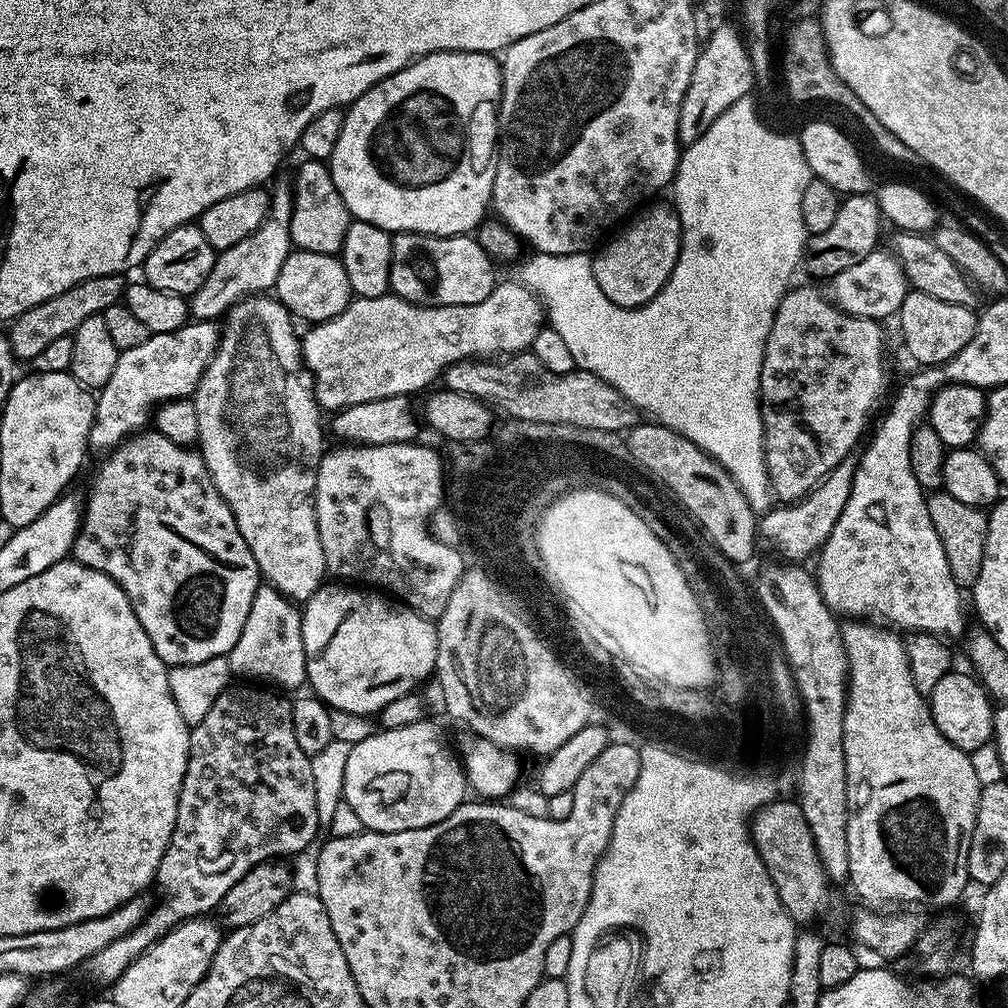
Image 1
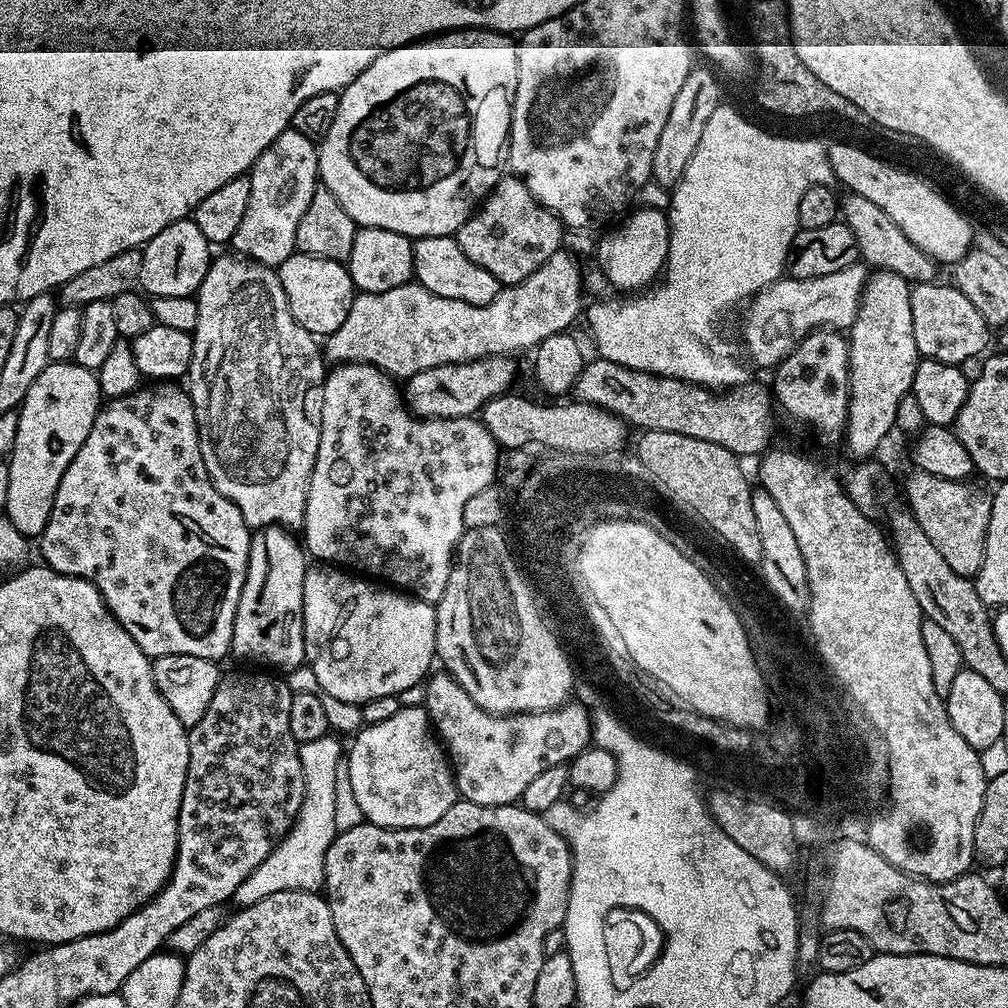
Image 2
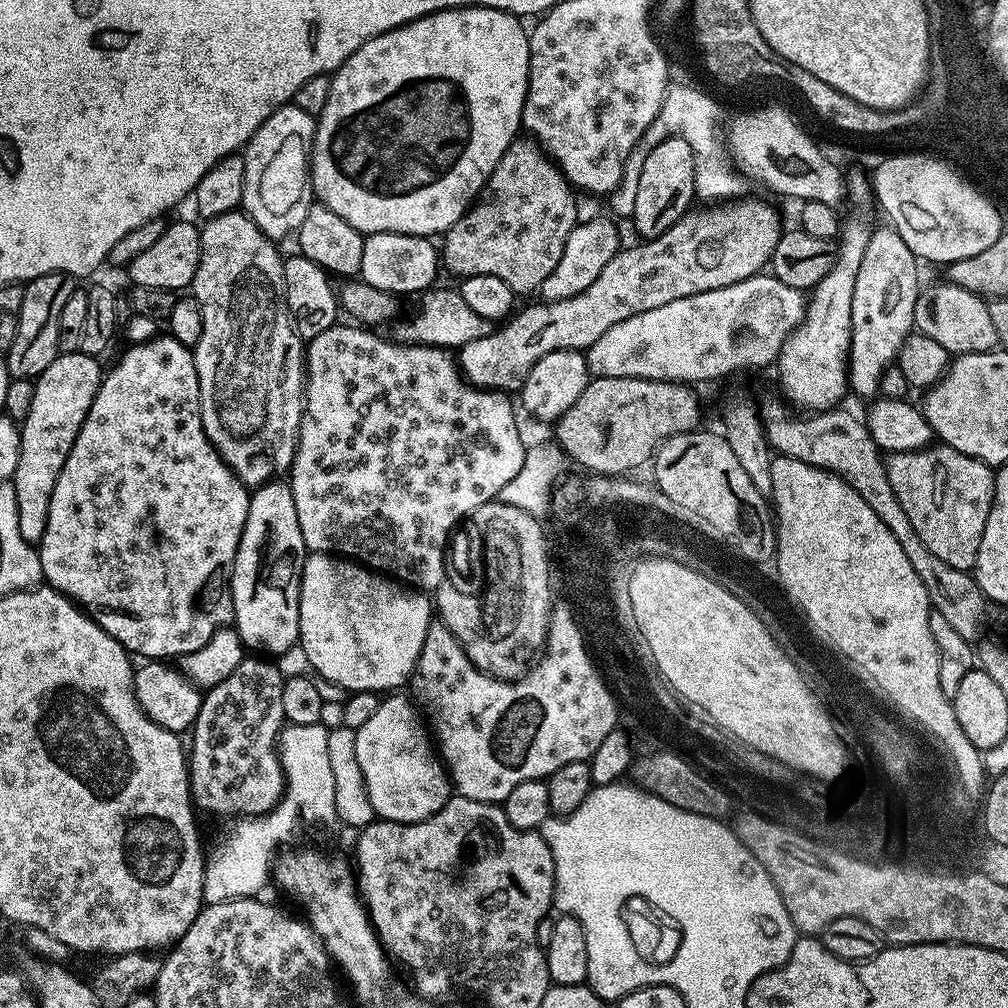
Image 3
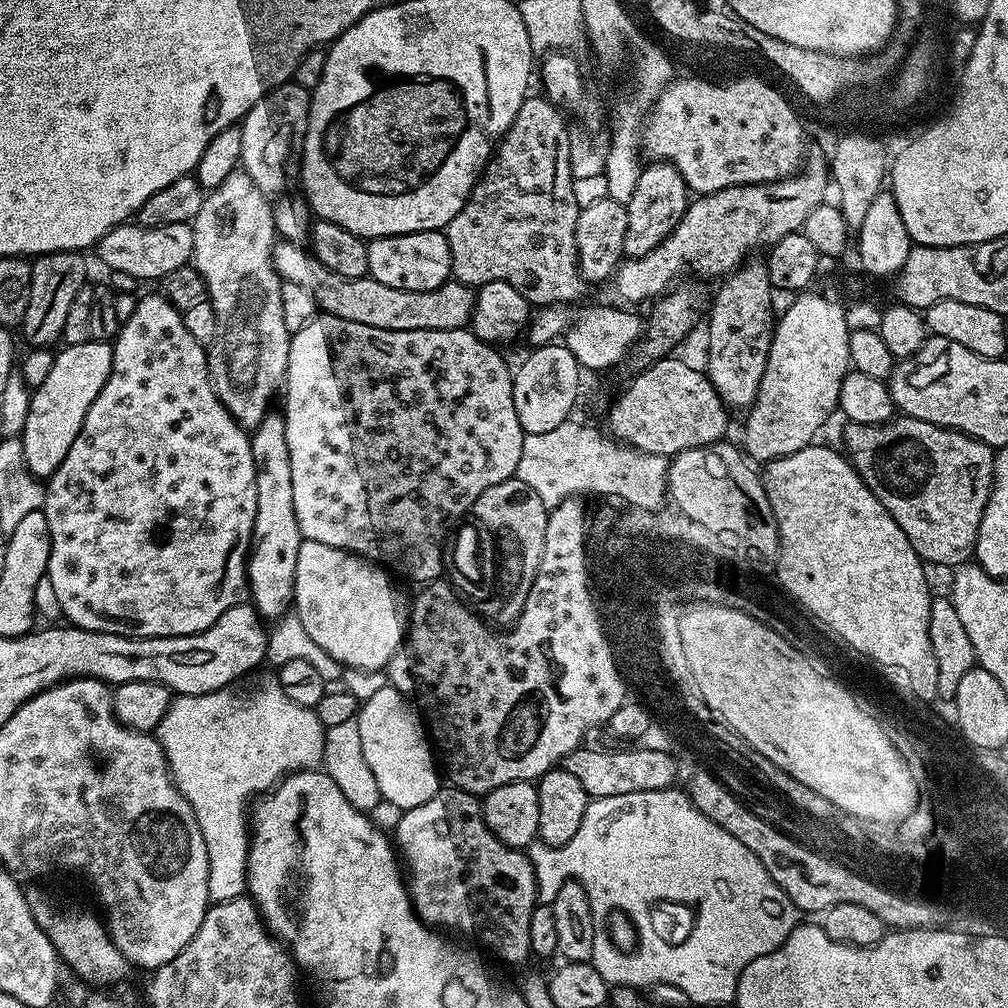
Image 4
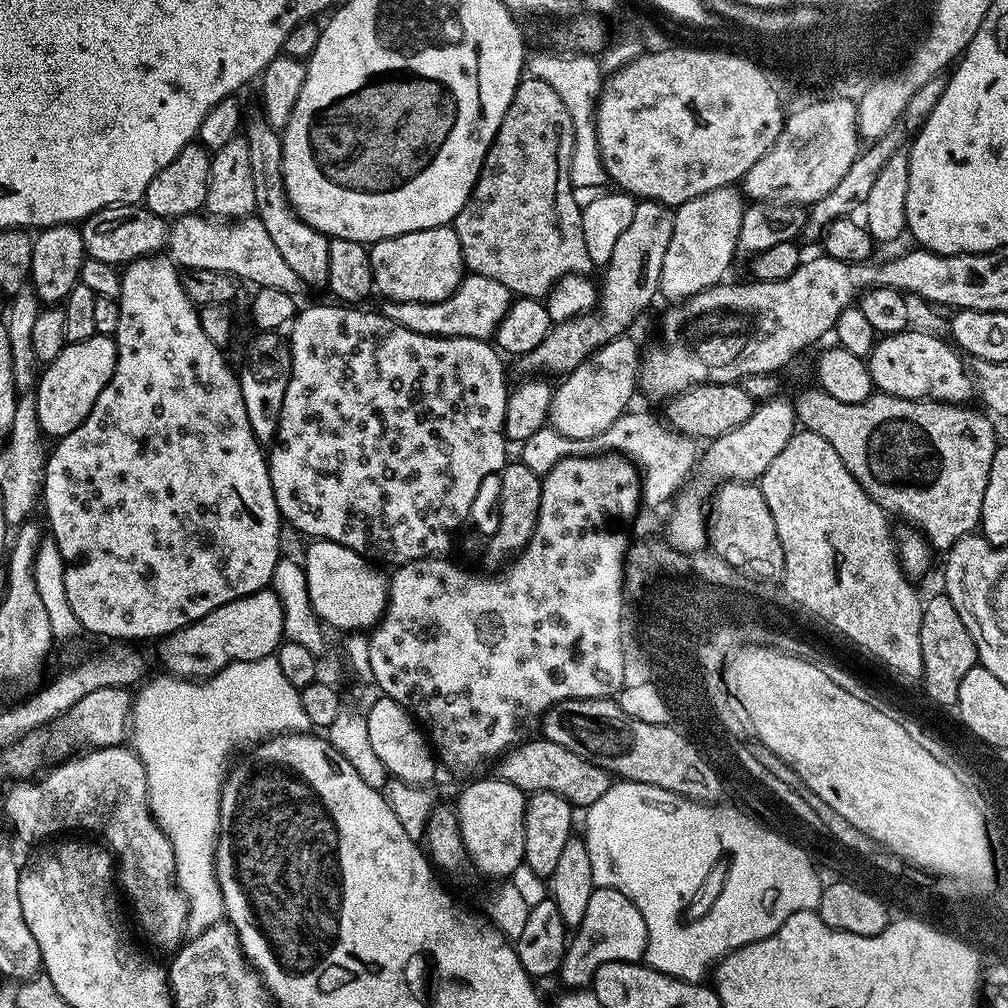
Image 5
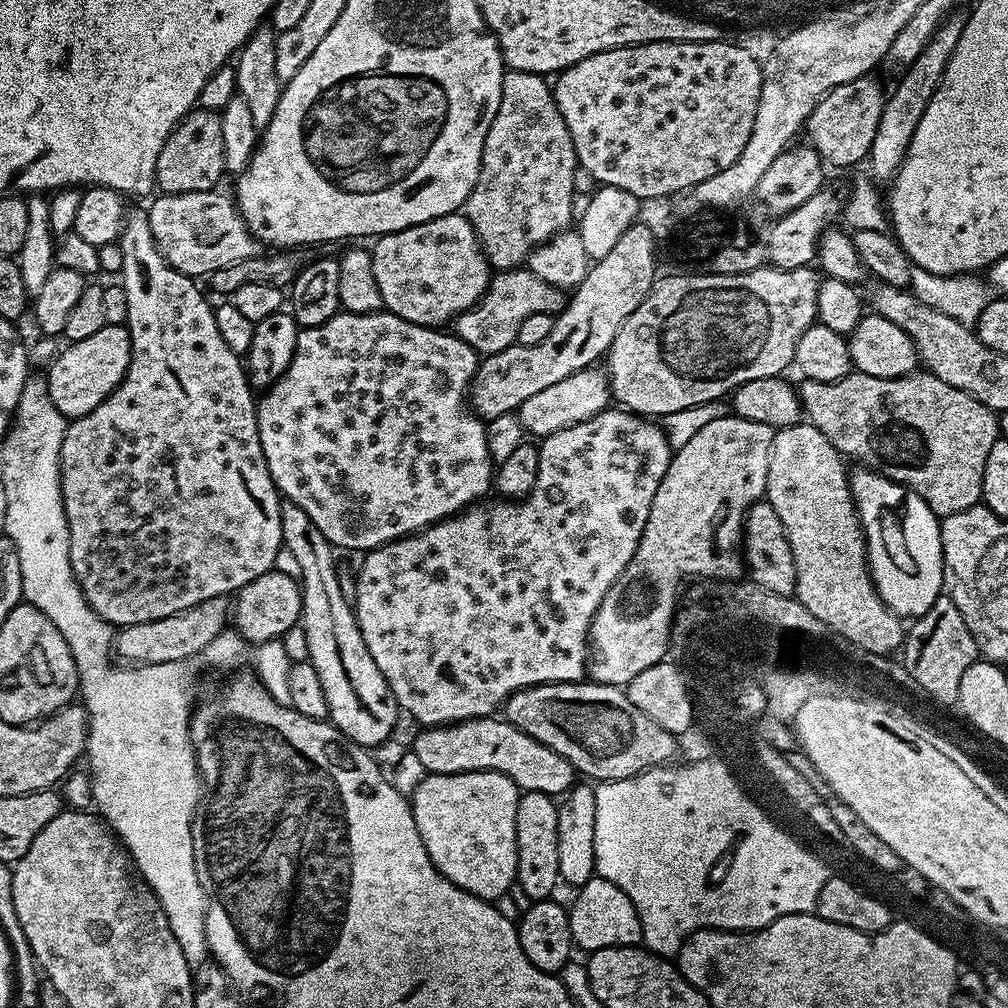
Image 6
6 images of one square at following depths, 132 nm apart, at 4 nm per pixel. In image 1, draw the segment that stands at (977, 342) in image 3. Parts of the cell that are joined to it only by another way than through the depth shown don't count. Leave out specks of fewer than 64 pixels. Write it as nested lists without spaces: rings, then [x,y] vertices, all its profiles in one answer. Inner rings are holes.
[[[908,291],[898,313],[900,336],[904,339],[905,350],[920,366],[946,363],[950,358],[954,358],[954,354],[958,354],[958,350],[962,350],[962,346],[966,346],[966,342],[970,342],[970,338],[974,338],[977,313],[972,311],[969,306],[941,302],[930,294]]]

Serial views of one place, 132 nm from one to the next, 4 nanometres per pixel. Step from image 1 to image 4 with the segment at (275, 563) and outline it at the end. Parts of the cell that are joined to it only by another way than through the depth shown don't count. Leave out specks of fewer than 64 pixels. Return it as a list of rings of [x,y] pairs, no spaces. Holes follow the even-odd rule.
[[[242,170],[232,172],[222,186],[211,189],[202,202],[202,210],[191,222],[194,234],[191,263],[202,274],[208,291],[208,299],[214,306],[214,318],[218,318],[218,334],[214,342],[207,345],[208,373],[214,390],[226,406],[226,410],[240,423],[241,428],[257,428],[262,418],[273,407],[272,399],[277,399],[288,375],[288,355],[291,335],[282,322],[282,281],[274,270],[272,247],[278,233],[272,217],[273,201],[264,195],[258,186]]]

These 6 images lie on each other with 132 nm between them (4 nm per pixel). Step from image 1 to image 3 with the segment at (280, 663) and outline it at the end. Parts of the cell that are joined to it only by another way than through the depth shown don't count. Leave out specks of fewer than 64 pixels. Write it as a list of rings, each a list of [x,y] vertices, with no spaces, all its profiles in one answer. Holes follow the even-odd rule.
[[[280,478],[269,480],[267,484],[260,485],[259,488],[249,495],[246,522],[242,530],[242,538],[238,542],[238,554],[232,563],[232,618],[236,633],[239,634],[245,649],[252,651],[253,648],[256,651],[253,653],[263,654],[268,658],[277,658],[298,644],[300,639],[300,587],[302,586],[302,570],[304,569],[305,555],[306,549],[304,539],[302,538],[302,526],[298,526],[298,510],[294,510],[294,498],[292,497],[291,487]]]

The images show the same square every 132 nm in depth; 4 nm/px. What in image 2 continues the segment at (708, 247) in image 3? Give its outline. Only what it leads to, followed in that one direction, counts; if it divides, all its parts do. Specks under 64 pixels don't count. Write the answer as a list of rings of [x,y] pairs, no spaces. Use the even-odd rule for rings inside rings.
[[[487,356],[481,360],[467,360],[461,364],[430,366],[430,370],[418,370],[418,374],[407,377],[402,384],[405,405],[413,416],[421,420],[449,420],[463,416],[475,417],[487,400],[505,395],[516,380],[516,364],[512,356]]]

